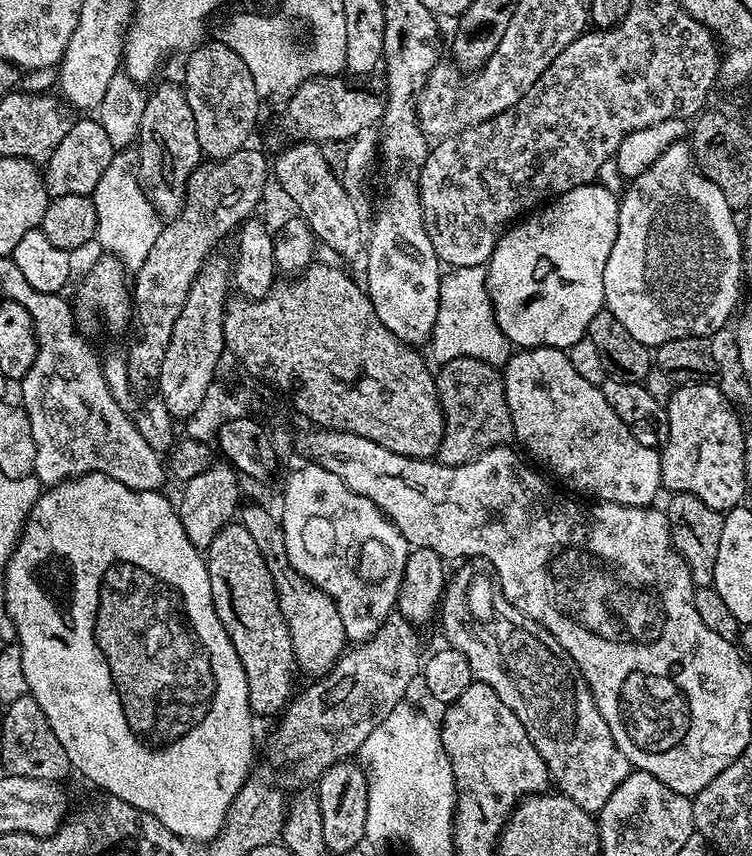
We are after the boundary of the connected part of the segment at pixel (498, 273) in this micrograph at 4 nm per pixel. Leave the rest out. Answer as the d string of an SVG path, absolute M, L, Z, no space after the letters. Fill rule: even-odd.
M593 182L578 186L569 192L563 192L551 202L545 203L531 214L525 215L519 222L513 223L501 235L500 241L492 247L492 259L486 265L486 283L496 321L502 334L506 334L509 344L520 350L525 348L562 348L567 350L572 344L586 336L590 326L590 318L594 318L594 314L598 314L605 307L604 271L606 270L606 258L610 258L610 250L614 250L614 238L618 238L619 213L620 202L617 193L604 188L600 183Z

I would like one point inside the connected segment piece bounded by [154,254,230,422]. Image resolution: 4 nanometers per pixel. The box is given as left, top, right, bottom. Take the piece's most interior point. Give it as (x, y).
(189, 369)

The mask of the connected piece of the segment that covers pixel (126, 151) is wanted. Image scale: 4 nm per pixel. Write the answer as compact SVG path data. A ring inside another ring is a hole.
M135 147L121 148L113 155L110 166L102 170L102 178L98 178L98 186L90 195L94 210L98 210L95 243L101 244L105 253L119 256L125 269L140 268L146 262L146 254L150 254L150 246L158 239L162 220L140 184Z

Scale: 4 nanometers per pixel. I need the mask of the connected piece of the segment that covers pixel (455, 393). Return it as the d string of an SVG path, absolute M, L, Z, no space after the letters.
M454 358L439 365L434 375L438 402L444 415L444 433L435 454L439 463L465 464L477 460L486 450L505 447L513 439L504 374L497 365L478 358Z

